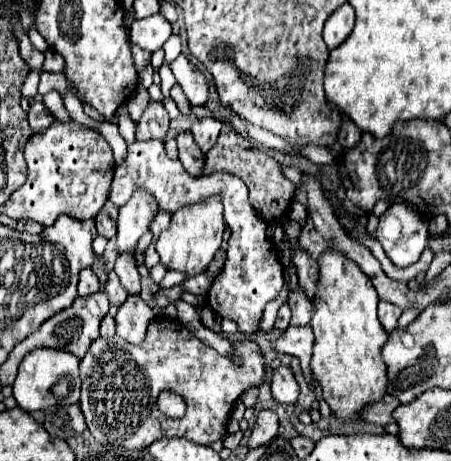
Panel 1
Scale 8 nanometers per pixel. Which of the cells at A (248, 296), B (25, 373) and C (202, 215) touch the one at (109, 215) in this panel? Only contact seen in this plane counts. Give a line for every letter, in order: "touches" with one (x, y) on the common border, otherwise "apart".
A: touches (113, 203)
B: apart
C: apart

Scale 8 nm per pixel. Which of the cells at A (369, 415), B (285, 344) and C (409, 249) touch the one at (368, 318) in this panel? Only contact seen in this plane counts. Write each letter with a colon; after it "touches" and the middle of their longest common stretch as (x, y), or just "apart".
A: touches (371, 403)
B: touches (311, 349)
C: apart

